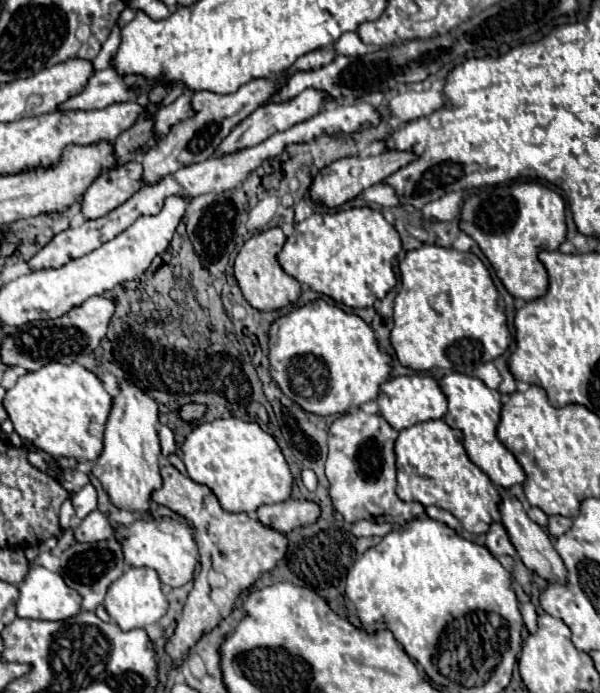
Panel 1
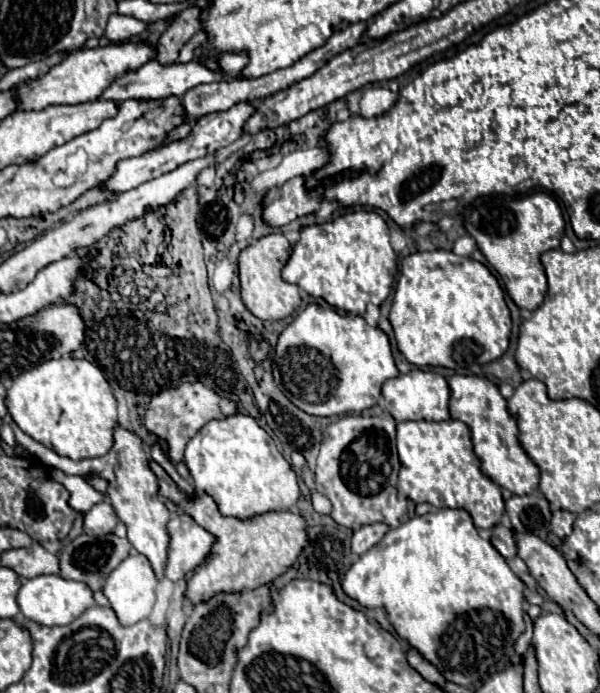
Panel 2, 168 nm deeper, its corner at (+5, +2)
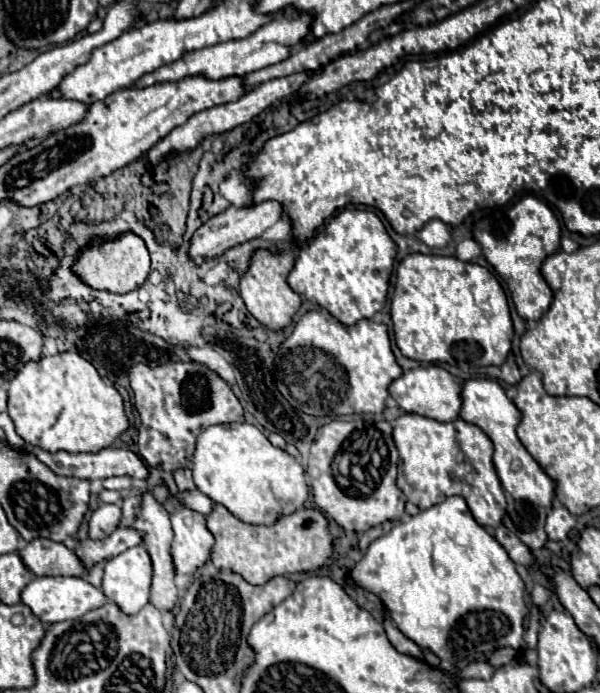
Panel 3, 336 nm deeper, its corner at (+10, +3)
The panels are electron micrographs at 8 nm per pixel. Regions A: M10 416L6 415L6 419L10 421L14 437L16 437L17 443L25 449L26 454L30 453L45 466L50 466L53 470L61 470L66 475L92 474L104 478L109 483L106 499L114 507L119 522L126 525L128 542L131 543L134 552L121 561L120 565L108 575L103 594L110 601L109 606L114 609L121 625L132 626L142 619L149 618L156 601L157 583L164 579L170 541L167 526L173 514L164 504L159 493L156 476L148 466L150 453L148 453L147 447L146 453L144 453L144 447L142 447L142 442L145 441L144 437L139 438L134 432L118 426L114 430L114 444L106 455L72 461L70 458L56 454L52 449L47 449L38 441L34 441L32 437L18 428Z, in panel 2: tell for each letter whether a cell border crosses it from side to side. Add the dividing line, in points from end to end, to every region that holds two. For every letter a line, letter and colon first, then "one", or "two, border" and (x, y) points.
A: two, border (133, 552), (143, 554), (149, 560), (153, 573), (158, 580)

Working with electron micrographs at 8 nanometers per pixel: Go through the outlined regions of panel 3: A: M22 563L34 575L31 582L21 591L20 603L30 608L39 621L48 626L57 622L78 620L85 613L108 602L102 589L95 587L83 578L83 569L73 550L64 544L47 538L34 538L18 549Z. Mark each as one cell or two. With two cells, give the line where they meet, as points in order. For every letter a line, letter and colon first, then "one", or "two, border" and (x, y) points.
A: two, border (34, 576), (58, 575), (82, 576)

